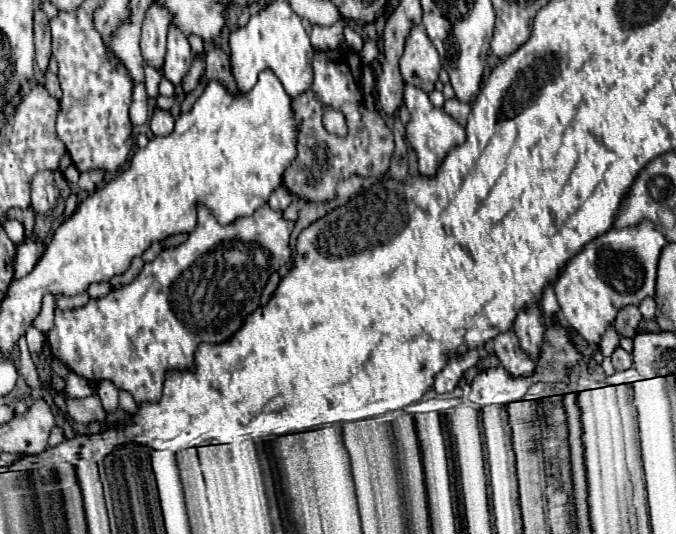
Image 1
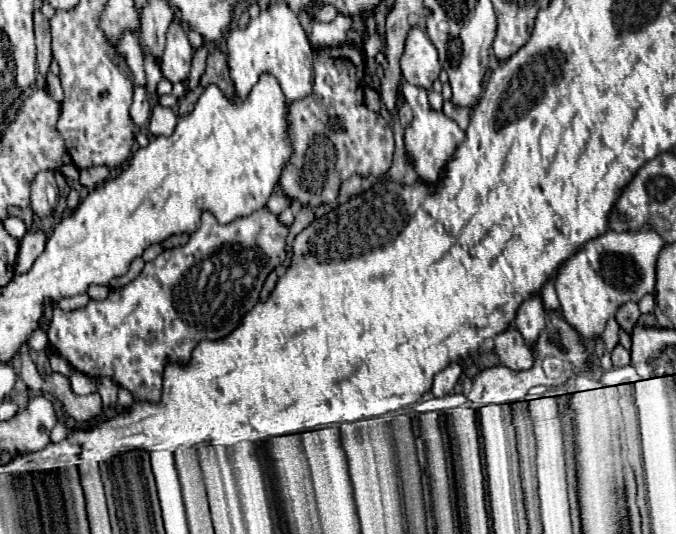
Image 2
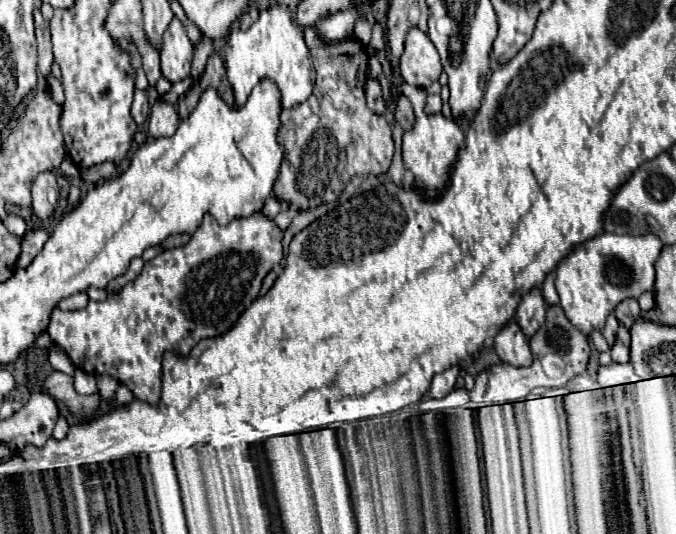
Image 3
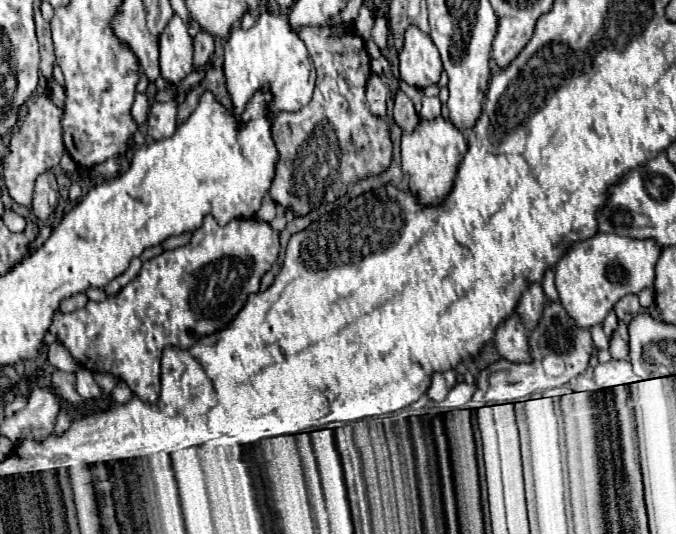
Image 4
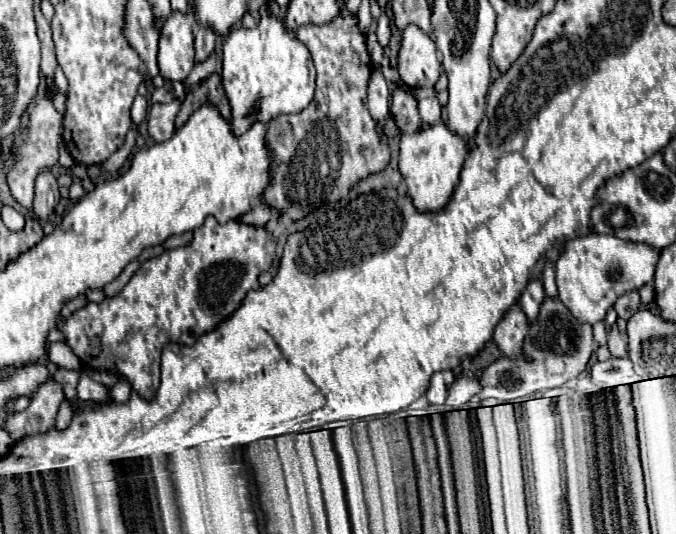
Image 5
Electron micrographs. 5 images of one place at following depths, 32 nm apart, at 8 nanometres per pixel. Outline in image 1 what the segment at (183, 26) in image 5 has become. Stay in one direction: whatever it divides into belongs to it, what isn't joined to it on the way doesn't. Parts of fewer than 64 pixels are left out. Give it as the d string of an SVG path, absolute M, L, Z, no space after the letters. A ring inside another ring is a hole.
M174 24L168 28L168 48L164 56L162 74L172 82L180 84L192 66L192 50L188 38Z

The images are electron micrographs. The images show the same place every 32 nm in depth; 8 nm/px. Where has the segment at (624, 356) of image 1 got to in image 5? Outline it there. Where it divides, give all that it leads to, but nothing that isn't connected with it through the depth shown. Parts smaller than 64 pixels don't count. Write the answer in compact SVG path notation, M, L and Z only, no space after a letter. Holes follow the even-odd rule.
M612 326L612 328L608 330L608 350L610 350L612 356L618 356L618 358L622 358L622 356L628 354L628 350L626 350L626 340L620 336L620 332L618 332L616 326Z

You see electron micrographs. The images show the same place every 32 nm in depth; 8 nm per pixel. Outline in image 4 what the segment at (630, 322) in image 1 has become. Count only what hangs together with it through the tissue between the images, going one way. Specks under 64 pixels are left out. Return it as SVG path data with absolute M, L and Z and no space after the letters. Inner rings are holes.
M624 296L624 300L618 300L616 302L616 308L614 310L616 310L616 316L628 324L640 312L638 296Z

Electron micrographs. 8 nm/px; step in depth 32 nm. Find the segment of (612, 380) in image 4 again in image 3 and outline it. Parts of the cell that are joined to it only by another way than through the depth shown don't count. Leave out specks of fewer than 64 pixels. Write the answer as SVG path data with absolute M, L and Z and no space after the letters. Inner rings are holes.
M610 362L608 366L598 366L598 386L606 388L606 386L618 386L618 384L628 384L628 382L636 382L640 380L634 370L632 364L618 364L618 362Z

